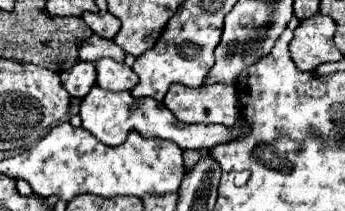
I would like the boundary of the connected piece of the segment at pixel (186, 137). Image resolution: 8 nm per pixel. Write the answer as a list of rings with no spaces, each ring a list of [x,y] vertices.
[[[93,86],[91,92],[83,98],[79,116],[83,120],[83,128],[89,130],[97,140],[101,140],[107,146],[119,146],[119,144],[123,144],[127,140],[129,132],[139,132],[145,138],[171,140],[171,142],[179,144],[183,150],[185,148],[211,150],[217,144],[225,144],[225,142],[241,138],[249,130],[249,124],[245,122],[243,116],[239,116],[237,122],[233,126],[229,126],[229,128],[221,126],[221,124],[211,124],[211,126],[195,124],[195,126],[187,126],[187,124],[181,124],[165,108],[165,104],[157,102],[155,98],[135,98],[131,92],[107,92],[107,90],[99,88],[99,86]]]

